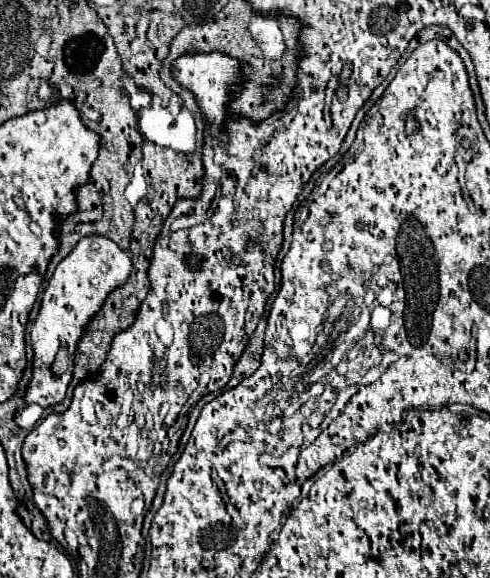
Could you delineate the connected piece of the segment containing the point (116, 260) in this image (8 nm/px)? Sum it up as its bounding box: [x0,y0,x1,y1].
[23,235,131,407]

